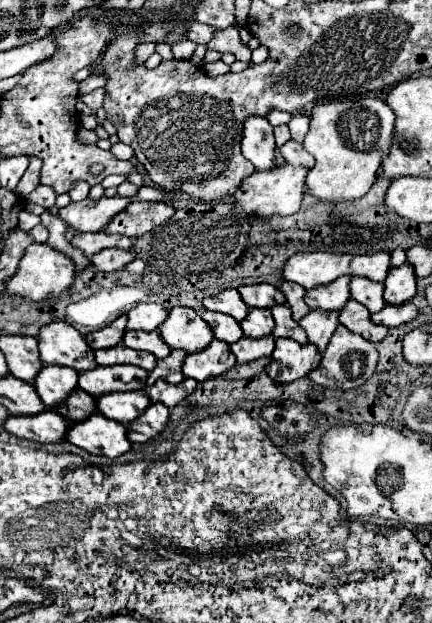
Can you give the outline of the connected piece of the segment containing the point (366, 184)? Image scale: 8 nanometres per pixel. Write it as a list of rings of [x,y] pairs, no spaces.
[[[360,98],[360,102],[318,102],[312,108],[310,132],[304,140],[306,150],[316,158],[314,168],[306,176],[308,192],[330,202],[362,198],[372,188],[382,158],[390,150],[394,118],[394,112],[380,98]]]

